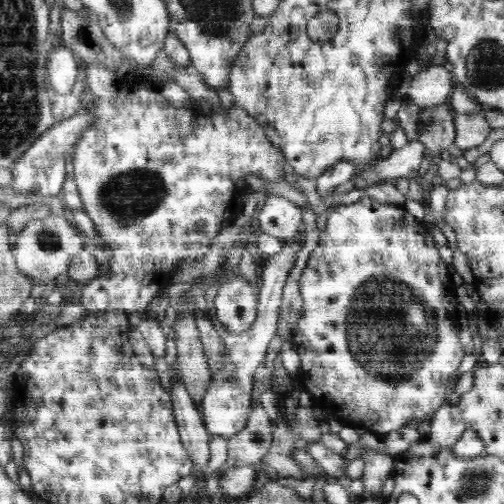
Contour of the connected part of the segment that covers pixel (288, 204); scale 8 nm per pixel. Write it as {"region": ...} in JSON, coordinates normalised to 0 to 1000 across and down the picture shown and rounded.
{"region":[[[534,387],[524,413],[512,425],[516,454],[562,482],[599,456],[603,448],[599,421],[601,417],[569,393]]]}

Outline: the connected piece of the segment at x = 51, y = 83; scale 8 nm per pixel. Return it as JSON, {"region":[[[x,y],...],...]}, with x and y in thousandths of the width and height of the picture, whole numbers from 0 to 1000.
{"region":[[[131,89],[105,95],[95,111],[91,139],[93,167],[103,187],[131,188],[143,183],[151,167],[151,149],[163,131],[149,103]]]}

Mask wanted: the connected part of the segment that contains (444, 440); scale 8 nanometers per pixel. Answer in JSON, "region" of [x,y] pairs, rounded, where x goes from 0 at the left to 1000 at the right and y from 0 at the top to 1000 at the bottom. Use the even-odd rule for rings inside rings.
{"region":[[[885,794],[863,813],[855,831],[853,877],[877,889],[897,887],[927,851],[915,813]]]}

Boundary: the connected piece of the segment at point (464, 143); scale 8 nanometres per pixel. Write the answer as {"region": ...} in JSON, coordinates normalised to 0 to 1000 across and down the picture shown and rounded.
{"region":[[[903,224],[901,252],[905,252],[901,284],[919,300],[956,288],[970,262],[978,258],[964,232],[952,226]]]}

